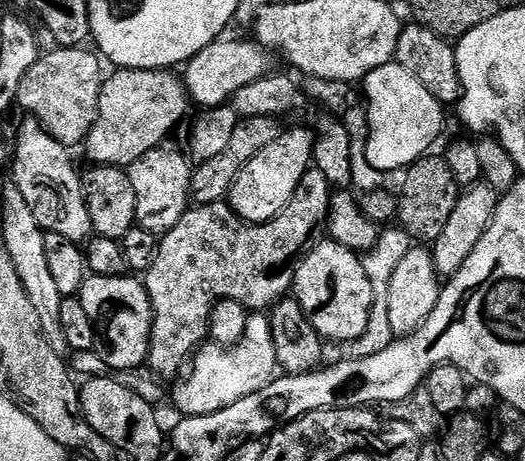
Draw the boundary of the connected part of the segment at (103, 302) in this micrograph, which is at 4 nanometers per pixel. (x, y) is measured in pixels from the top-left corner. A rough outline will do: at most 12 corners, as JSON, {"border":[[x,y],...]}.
{"border":[[131,274],[88,275],[78,298],[110,371],[142,369],[153,310]]}

